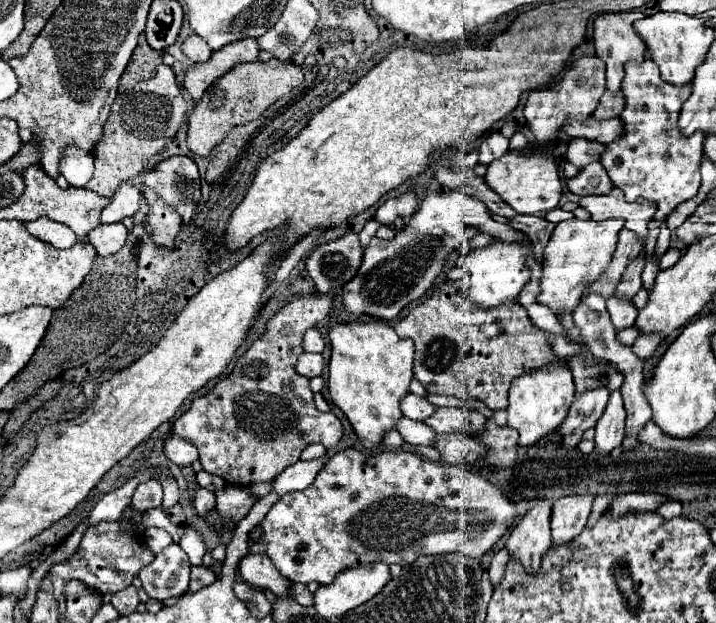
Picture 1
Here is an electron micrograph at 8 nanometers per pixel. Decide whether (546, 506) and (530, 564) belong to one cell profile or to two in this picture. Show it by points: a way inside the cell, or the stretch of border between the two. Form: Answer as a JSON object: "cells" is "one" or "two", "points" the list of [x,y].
{"cells":"one","points":[[525,559]]}

